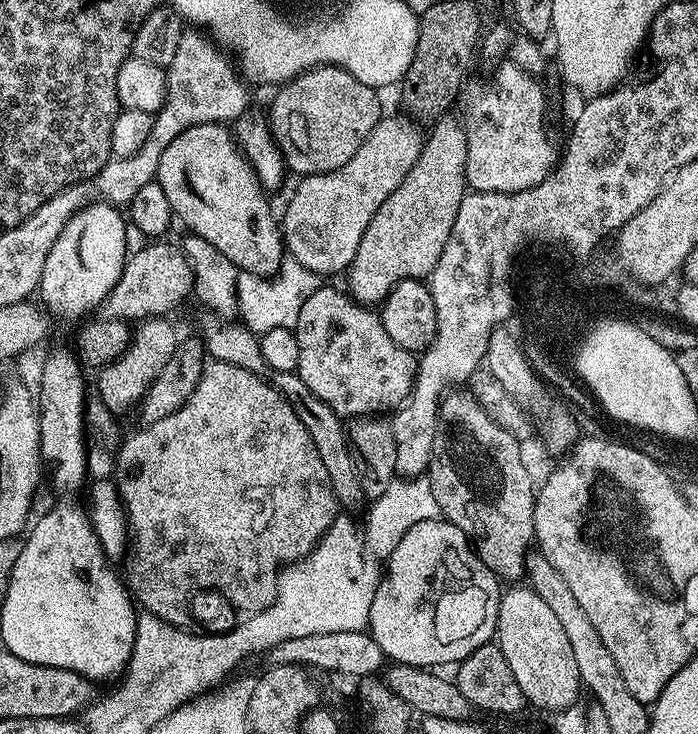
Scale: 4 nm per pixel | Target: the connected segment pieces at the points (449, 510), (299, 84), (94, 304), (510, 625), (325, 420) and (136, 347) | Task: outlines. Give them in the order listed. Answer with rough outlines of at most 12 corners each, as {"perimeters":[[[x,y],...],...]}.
{"perimeters":[[[468,390],[440,402],[440,516],[520,582],[537,489],[521,441]],[[335,64],[266,112],[287,171],[346,166],[382,119],[377,89]],[[121,209],[73,214],[38,289],[53,317],[103,305],[130,255]],[[512,586],[495,639],[529,705],[581,699],[574,649],[533,588]],[[296,372],[270,382],[314,442],[339,507],[366,504],[345,421]],[[168,318],[145,319],[103,367],[102,395],[123,414],[162,374],[178,343]]]}

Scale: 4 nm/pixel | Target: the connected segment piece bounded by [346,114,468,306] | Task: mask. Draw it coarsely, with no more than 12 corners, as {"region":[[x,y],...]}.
{"region":[[445,114],[347,268],[357,304],[431,277],[466,194]]}

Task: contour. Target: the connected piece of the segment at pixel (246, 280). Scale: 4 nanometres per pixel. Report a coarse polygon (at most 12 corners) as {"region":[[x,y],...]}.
{"region":[[285,259],[274,276],[241,272],[237,310],[257,334],[295,329],[321,277]]}

